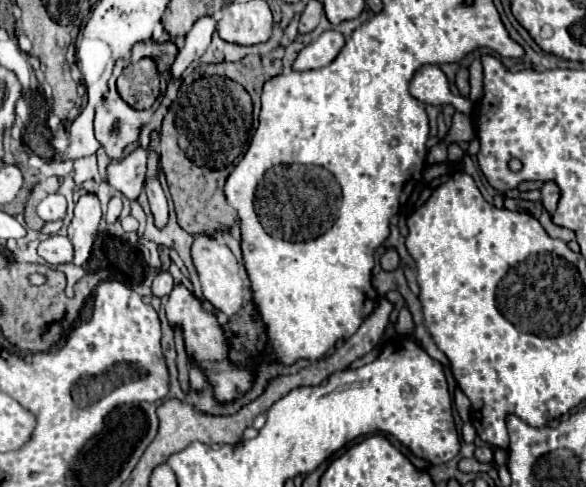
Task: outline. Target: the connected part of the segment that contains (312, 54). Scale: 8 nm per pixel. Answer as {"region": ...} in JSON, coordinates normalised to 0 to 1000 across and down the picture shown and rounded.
{"region":[[[560,62],[509,107],[498,140],[502,144],[539,144],[539,140],[560,136],[577,115],[584,94],[587,94],[587,74],[580,66]]]}

